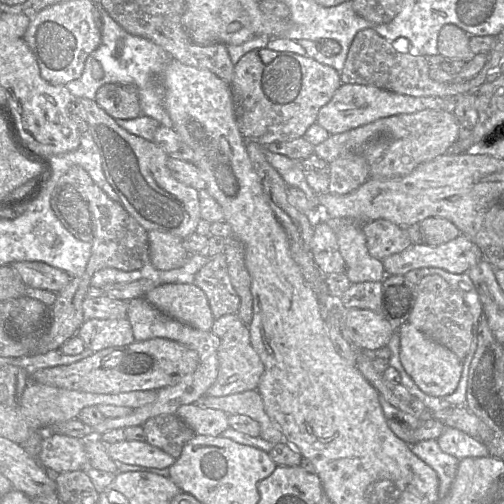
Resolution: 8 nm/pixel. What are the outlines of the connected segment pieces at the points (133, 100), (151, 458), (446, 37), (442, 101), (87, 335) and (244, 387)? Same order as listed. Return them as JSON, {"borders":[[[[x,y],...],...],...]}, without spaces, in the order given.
{"borders":[[[[104,84],[97,90],[95,102],[114,119],[134,119],[142,114],[133,84]]],[[[114,442],[106,444],[106,451],[112,460],[129,465],[163,469],[170,468],[176,461],[174,457],[147,442]]],[[[446,24],[438,35],[438,54],[468,62],[475,55],[469,47],[469,40],[470,35],[463,29],[454,24]]],[[[341,84],[331,100],[320,108],[316,123],[330,135],[340,134],[372,123],[378,119],[399,114],[412,114],[426,109],[450,110],[457,97],[410,96],[370,85]]],[[[128,318],[122,319],[88,319],[85,320],[77,335],[83,340],[85,348],[94,352],[109,347],[127,346],[137,342]]],[[[248,325],[234,326],[221,337],[218,359],[219,374],[208,396],[257,390],[265,366],[251,344]]]]}

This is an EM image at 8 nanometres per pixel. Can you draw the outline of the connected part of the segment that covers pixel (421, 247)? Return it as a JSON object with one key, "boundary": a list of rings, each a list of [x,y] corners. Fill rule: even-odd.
{"boundary":[[[461,234],[438,245],[412,244],[404,251],[385,258],[383,265],[390,275],[405,275],[419,268],[440,268],[454,274],[463,274],[483,259],[480,248]]]}

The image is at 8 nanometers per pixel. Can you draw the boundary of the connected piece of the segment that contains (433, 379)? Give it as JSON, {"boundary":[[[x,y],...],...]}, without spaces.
{"boundary":[[[410,322],[404,323],[397,331],[400,335],[400,360],[408,375],[427,395],[443,398],[453,394],[460,382],[463,360],[443,345],[433,341]]]}

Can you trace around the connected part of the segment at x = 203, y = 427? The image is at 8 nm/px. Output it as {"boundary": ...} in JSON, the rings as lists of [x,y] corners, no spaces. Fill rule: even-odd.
{"boundary":[[[195,404],[182,405],[176,416],[199,435],[221,436],[230,427],[229,415],[222,410]]]}

